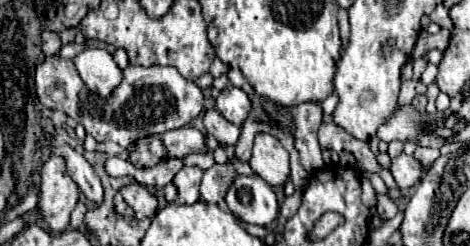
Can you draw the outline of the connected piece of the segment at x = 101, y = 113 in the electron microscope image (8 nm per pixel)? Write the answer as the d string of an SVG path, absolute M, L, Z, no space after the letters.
M59 56L45 58L37 66L35 82L37 96L43 106L63 110L67 116L83 124L87 134L91 134L97 142L109 140L121 148L129 148L129 144L141 136L161 136L169 130L183 128L203 112L201 88L195 82L185 80L171 66L127 66L123 70L123 82L111 92L109 98L99 98L89 92L85 82L79 78L73 60Z

